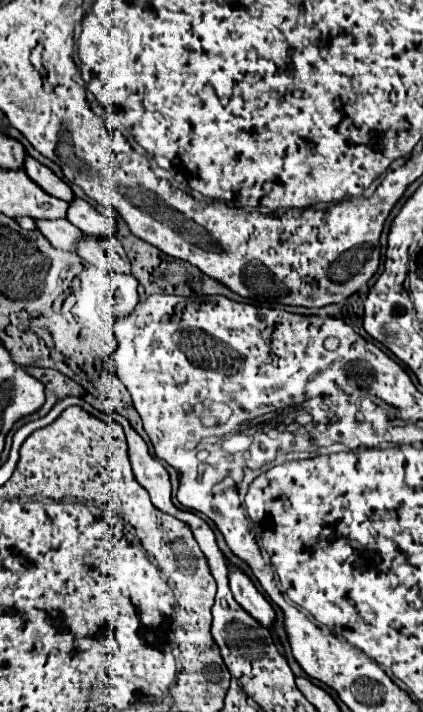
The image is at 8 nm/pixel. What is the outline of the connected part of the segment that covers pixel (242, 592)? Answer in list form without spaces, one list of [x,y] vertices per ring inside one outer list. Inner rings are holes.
[[[229,564],[229,578],[231,578],[231,592],[235,596],[235,600],[241,604],[241,608],[245,612],[249,612],[263,628],[273,630],[275,624],[275,610],[271,608],[271,604],[257,592],[257,588],[253,586],[253,582],[235,566]]]

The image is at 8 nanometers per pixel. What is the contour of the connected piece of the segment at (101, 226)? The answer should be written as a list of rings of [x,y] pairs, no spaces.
[[[75,198],[69,204],[69,212],[67,212],[67,220],[77,226],[83,234],[87,236],[99,236],[103,238],[111,238],[117,234],[117,220],[109,218],[101,212],[97,212],[89,202]]]

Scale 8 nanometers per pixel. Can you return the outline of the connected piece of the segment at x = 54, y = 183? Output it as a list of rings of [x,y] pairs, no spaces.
[[[27,156],[27,160],[25,160],[25,172],[27,172],[27,176],[29,176],[41,190],[45,190],[47,194],[51,194],[51,196],[55,196],[55,198],[59,198],[59,200],[65,200],[65,202],[71,202],[71,200],[75,198],[67,182],[59,180],[47,166],[39,164],[39,162],[37,162],[35,158],[31,158],[31,156]]]

